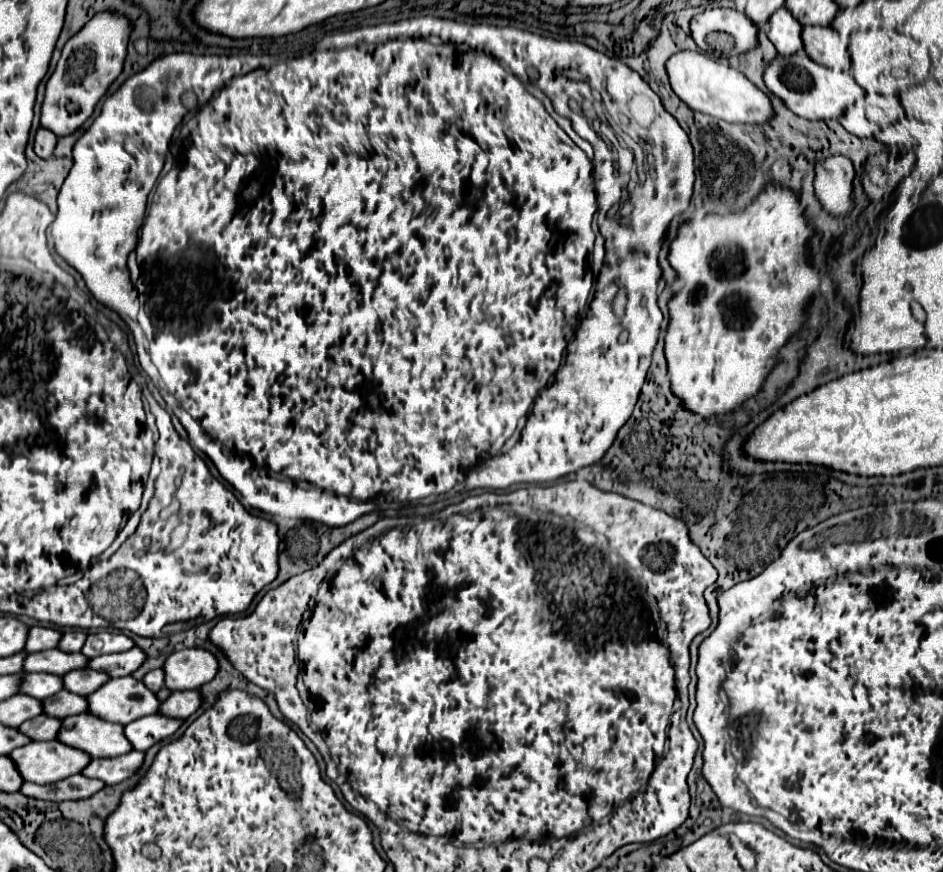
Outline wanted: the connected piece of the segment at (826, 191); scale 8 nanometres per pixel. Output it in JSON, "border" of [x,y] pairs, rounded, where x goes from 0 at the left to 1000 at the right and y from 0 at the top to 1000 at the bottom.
{"border":[[[880,179],[870,183],[865,188],[863,220],[872,239],[884,248],[897,245],[903,239],[903,206],[906,190],[897,179]]]}

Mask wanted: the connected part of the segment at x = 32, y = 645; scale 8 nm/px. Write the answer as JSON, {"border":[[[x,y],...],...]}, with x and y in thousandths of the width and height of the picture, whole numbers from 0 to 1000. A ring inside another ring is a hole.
{"border":[[[34,718],[30,722],[30,736],[28,736],[25,745],[30,745],[30,748],[42,748],[42,745],[59,743],[62,734],[64,734],[64,725],[62,722],[47,720],[47,718]]]}

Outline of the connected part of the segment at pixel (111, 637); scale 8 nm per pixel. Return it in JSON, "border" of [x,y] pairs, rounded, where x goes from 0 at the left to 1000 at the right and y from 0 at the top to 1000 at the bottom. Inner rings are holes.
{"border":[[[102,725],[93,727],[91,736],[87,741],[87,750],[91,755],[102,755],[106,750],[121,750],[121,748],[134,748],[142,741],[142,736],[131,727],[119,727],[119,725]]]}

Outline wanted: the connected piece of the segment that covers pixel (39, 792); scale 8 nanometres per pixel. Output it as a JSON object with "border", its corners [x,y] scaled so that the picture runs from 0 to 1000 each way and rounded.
{"border":[[[78,888],[72,890],[64,897],[57,899],[34,899],[34,897],[25,897],[25,901],[21,901],[21,908],[30,915],[38,915],[38,917],[51,917],[51,920],[66,920],[66,917],[87,917],[87,915],[95,915],[98,911],[102,911],[104,906],[110,904],[110,897],[106,894],[95,894],[87,888]]]}

